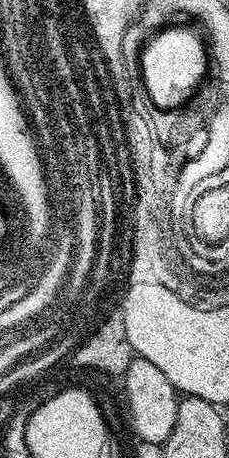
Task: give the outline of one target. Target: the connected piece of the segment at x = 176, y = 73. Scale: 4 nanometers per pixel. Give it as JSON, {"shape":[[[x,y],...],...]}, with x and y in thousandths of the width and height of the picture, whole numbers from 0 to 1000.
{"shape":[[[786,59],[694,66],[655,79],[616,107],[611,144],[633,192],[659,225],[699,240],[760,238],[803,227],[904,162],[908,114],[878,76]]]}

